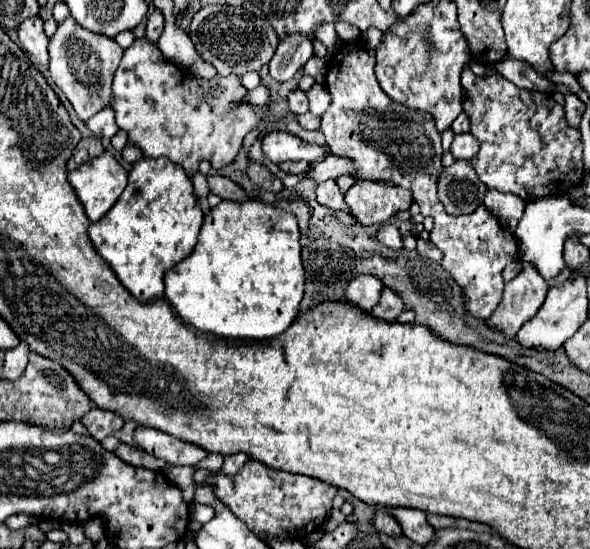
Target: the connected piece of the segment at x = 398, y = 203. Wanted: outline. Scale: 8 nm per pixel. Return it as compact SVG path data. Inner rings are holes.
M354 183L346 195L346 205L350 207L356 221L362 225L386 223L396 211L408 211L412 205L412 195L404 187L392 183Z

